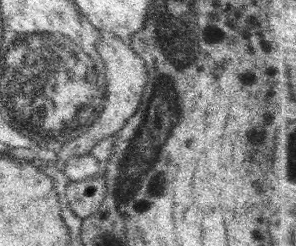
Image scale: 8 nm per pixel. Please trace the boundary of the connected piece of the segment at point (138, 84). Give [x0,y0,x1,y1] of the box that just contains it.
[49,33,148,172]

